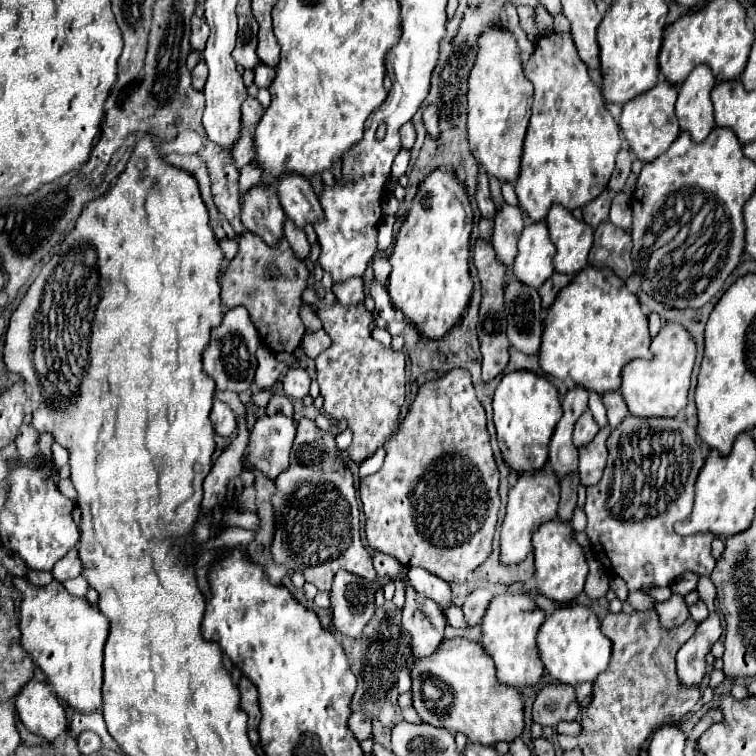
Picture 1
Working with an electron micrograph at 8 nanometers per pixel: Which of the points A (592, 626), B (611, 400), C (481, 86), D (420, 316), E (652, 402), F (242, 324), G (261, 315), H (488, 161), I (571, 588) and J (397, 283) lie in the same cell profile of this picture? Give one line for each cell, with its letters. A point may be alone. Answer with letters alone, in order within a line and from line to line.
A
B
C H
D J
E
F
G
I

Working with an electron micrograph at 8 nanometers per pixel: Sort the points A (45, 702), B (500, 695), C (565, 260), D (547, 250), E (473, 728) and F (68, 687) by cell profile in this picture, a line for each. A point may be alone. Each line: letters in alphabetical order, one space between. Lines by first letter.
A
B E
C
D
F

